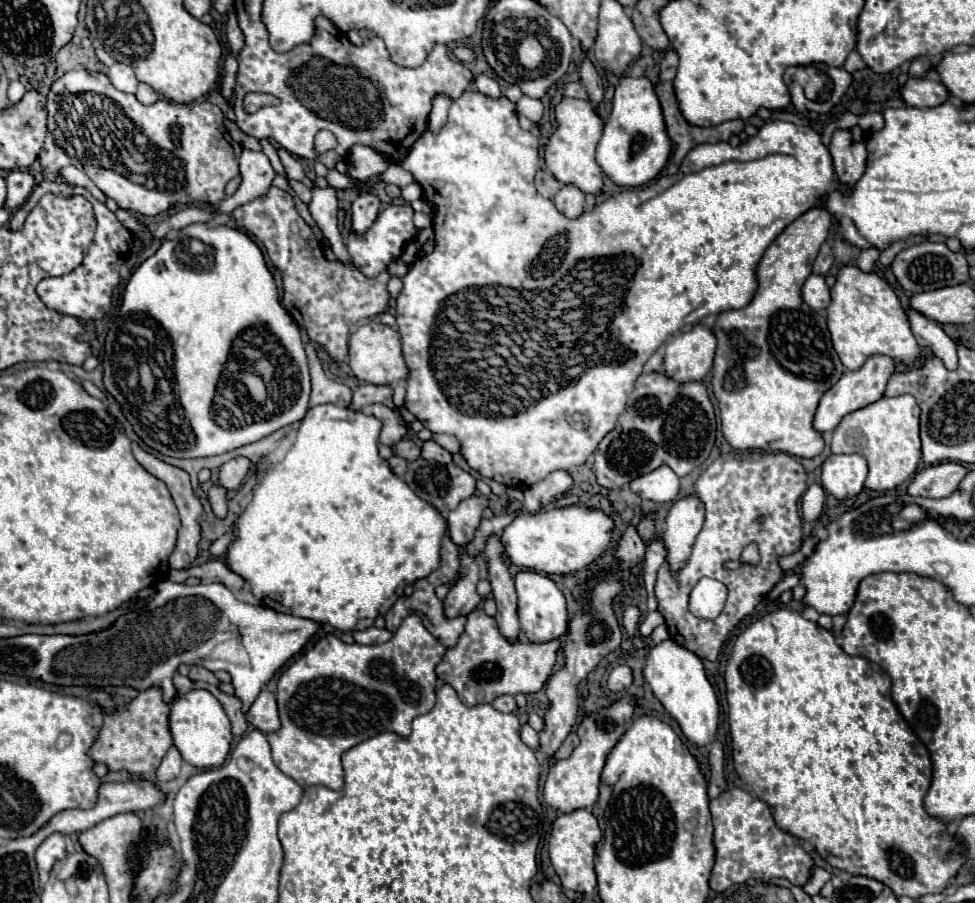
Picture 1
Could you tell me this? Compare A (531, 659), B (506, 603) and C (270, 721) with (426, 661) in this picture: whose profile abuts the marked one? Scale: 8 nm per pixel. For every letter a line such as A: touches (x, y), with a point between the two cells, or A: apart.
A: touches (436, 665)
B: apart
C: touches (278, 715)

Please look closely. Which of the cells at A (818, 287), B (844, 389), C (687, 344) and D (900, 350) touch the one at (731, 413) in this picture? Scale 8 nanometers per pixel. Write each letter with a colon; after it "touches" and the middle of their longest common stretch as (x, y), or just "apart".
A: touches (804, 299)
B: touches (818, 403)
C: touches (715, 346)
D: touches (832, 343)

